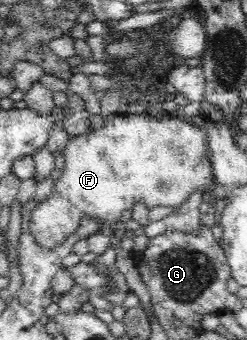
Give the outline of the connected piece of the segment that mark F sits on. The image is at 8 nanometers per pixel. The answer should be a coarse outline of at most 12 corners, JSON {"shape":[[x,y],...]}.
{"shape":[[108,114],[68,138],[32,211],[56,247],[82,215],[224,196],[205,120]]}

